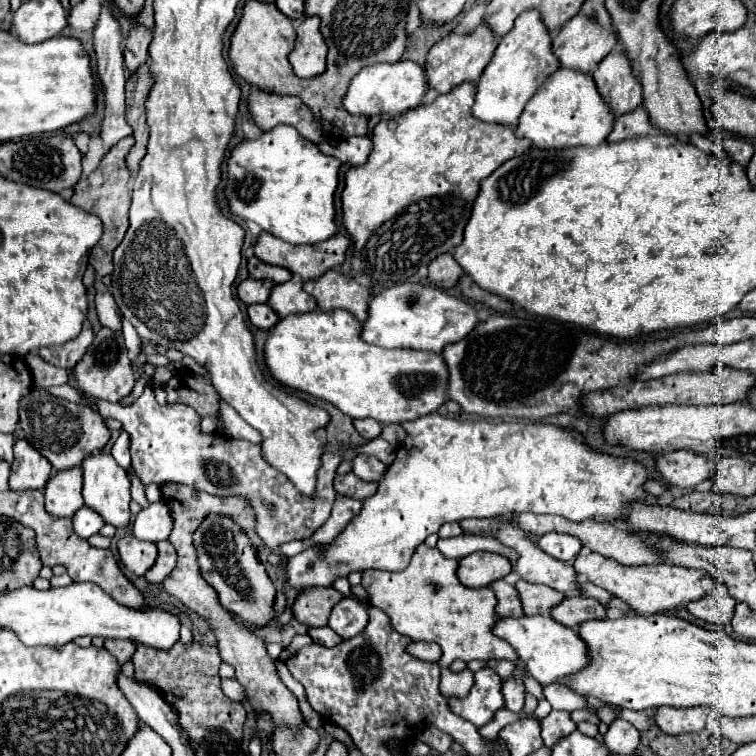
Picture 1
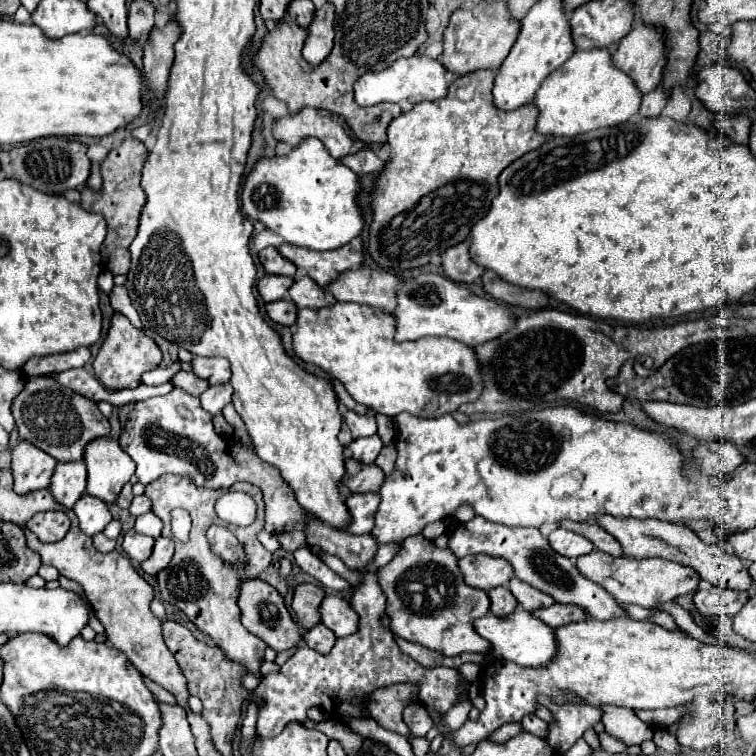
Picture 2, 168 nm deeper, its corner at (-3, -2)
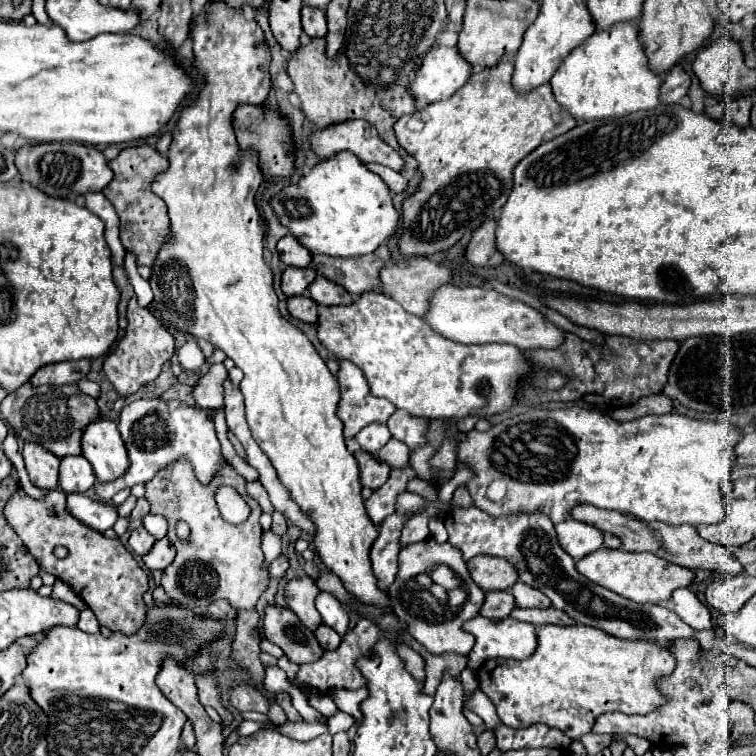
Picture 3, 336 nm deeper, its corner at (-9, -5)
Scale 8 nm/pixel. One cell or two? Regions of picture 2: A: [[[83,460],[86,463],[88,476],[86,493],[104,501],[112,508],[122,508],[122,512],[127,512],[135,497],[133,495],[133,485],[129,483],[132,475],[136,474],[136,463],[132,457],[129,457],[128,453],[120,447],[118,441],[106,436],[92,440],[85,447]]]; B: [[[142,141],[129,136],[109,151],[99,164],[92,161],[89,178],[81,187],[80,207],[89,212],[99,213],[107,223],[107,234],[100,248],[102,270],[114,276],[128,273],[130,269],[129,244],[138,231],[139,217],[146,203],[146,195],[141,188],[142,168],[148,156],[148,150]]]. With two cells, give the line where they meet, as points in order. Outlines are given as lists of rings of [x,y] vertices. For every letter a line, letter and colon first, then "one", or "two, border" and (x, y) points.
A: two, border (128, 483), (120, 489), (114, 501), (115, 507)
B: two, border (100, 164), (101, 183), (99, 188), (92, 189), (85, 185)

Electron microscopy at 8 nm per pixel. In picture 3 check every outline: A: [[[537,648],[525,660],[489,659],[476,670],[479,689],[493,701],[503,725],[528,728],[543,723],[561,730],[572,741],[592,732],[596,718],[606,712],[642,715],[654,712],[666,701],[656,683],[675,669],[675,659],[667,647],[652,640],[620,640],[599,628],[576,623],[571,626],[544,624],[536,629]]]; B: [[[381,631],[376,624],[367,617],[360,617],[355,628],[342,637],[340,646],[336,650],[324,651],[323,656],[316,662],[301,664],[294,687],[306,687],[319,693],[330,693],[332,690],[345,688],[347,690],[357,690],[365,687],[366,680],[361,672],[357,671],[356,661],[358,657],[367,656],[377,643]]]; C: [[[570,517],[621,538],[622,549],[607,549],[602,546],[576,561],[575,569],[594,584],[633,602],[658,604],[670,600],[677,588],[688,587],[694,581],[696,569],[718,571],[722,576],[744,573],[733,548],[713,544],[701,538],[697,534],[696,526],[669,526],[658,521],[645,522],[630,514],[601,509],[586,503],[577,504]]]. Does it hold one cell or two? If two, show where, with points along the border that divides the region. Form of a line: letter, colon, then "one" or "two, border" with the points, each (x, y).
A: one
B: one
C: two, border (622, 549), (629, 551), (651, 551), (670, 563), (688, 567), (693, 571)

